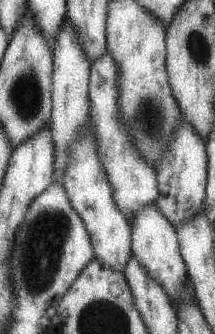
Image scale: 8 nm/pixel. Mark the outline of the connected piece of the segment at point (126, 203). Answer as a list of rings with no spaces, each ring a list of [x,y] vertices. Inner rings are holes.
[[[108,49],[95,61],[91,61],[90,73],[88,76],[88,126],[92,131],[94,137],[94,144],[96,145],[97,158],[100,160],[102,169],[105,171],[107,180],[109,181],[109,188],[113,197],[113,202],[116,207],[121,211],[121,214],[125,217],[125,220],[130,224],[134,218],[134,215],[144,206],[152,204],[157,198],[156,180],[154,168],[150,163],[145,162],[145,159],[140,157],[140,154],[136,151],[128,135],[127,130],[122,124],[120,117],[118,116],[117,108],[117,85],[116,85],[116,72],[117,67],[113,62],[113,59],[108,53]]]

